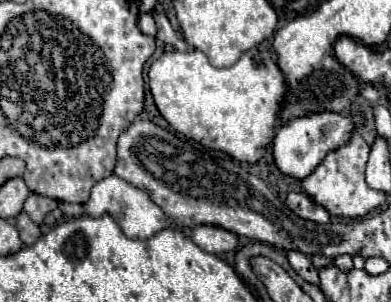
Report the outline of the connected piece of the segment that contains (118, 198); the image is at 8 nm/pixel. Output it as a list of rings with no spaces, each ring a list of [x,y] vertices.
[[[112,174],[112,176],[108,176],[108,178],[104,178],[104,180],[100,180],[100,182],[94,184],[92,194],[90,194],[90,200],[84,204],[84,212],[88,216],[110,214],[114,218],[114,222],[118,222],[120,230],[128,238],[140,238],[140,240],[146,240],[152,234],[156,234],[158,230],[164,230],[164,228],[170,228],[172,226],[172,220],[162,212],[160,206],[156,206],[152,202],[148,190],[136,188],[130,182],[118,178],[116,174]]]

